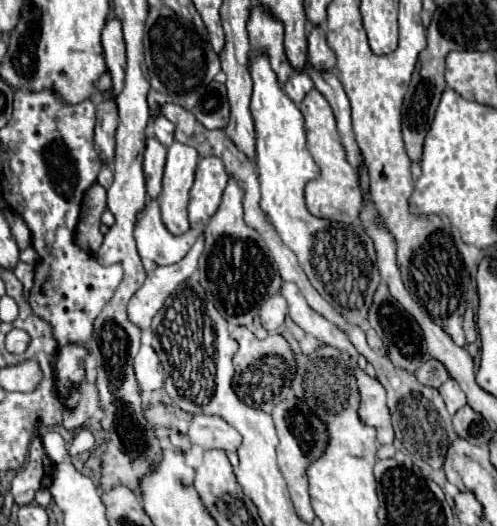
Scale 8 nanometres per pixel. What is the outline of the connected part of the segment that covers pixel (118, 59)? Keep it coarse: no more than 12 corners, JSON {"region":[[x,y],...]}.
{"region":[[112,17],[102,31],[102,47],[112,73],[112,95],[124,85],[126,43],[122,23]]}

